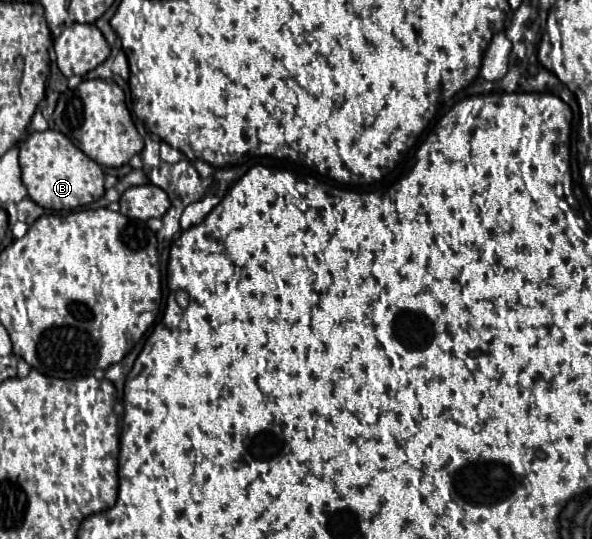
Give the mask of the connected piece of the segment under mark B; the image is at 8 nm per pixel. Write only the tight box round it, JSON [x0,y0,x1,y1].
[20,131,104,211]

